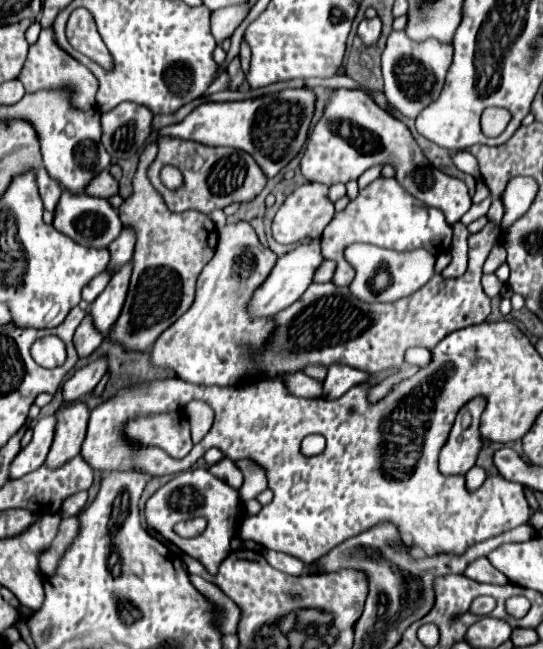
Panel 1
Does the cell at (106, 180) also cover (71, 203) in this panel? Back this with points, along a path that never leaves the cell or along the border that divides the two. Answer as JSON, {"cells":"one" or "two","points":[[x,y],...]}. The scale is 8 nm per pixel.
{"cells":"two","points":[[86,193],[88,193],[90,196],[97,196],[100,198],[109,199]]}

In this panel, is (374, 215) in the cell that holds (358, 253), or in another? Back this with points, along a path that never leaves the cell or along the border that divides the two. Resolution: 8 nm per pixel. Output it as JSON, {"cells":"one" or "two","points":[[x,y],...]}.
{"cells":"two","points":[[348,287],[355,276],[354,267],[344,256],[344,250],[349,245],[368,243],[396,252],[413,252],[424,249],[436,257]]}

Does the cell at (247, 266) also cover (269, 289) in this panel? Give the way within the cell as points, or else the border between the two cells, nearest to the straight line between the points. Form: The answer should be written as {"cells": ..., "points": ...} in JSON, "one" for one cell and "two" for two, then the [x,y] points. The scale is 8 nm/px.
{"cells":"two","points":[[249,297],[252,297],[253,289],[256,289],[257,285],[260,285],[261,281],[268,277],[273,265]]}

